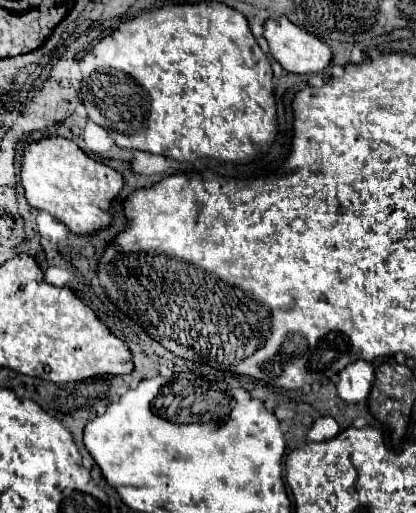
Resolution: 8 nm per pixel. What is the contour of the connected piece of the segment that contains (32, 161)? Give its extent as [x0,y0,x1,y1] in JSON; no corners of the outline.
[21,136,123,236]

